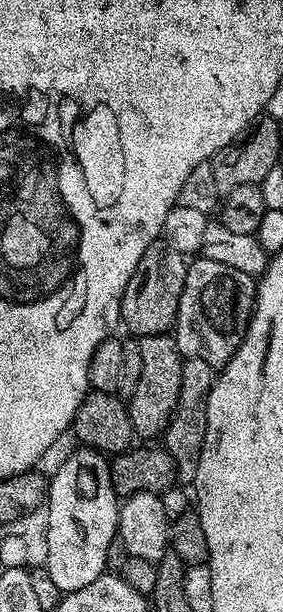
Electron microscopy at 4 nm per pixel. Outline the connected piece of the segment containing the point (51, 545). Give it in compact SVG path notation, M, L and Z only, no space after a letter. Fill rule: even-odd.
M82 449L86 451L74 451L58 468L54 471L54 476L50 475L48 479L48 502L45 504L46 509L46 559L44 565L48 569L48 573L52 573L52 581L55 582L58 591L63 593L75 591L76 589L84 589L84 585L92 585L92 581L99 579L107 570L106 558L108 557L108 545L112 545L118 533L118 508L120 506L120 496L115 491L113 477L110 474L111 464L108 462L107 456L97 449Z

